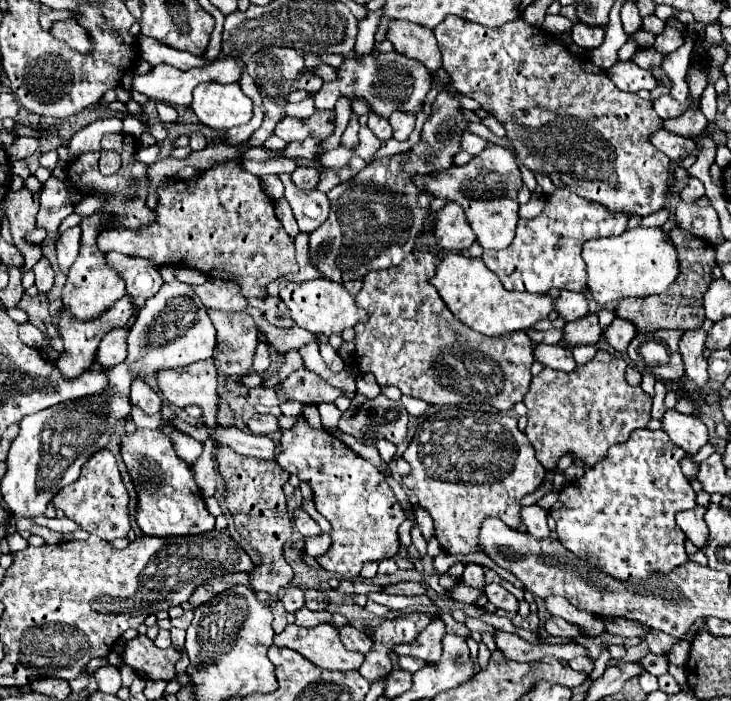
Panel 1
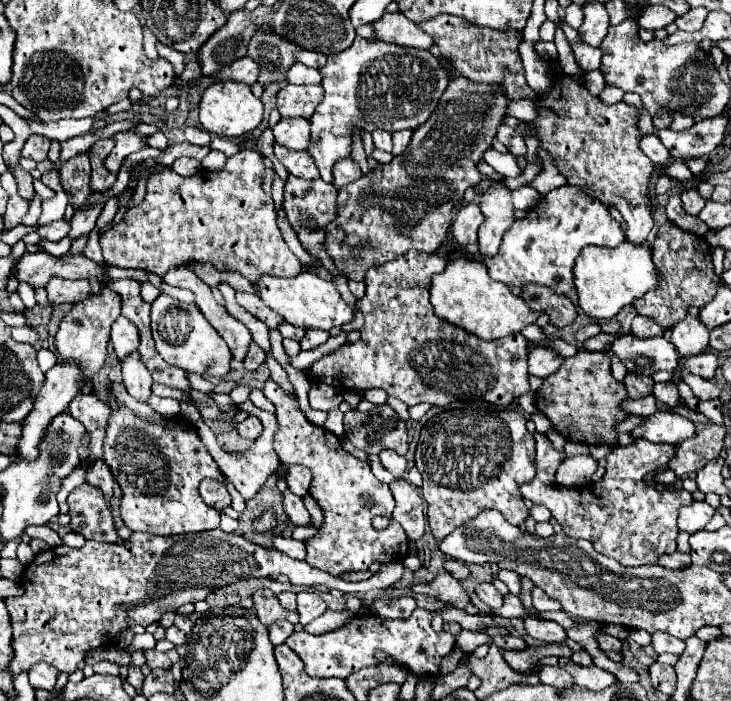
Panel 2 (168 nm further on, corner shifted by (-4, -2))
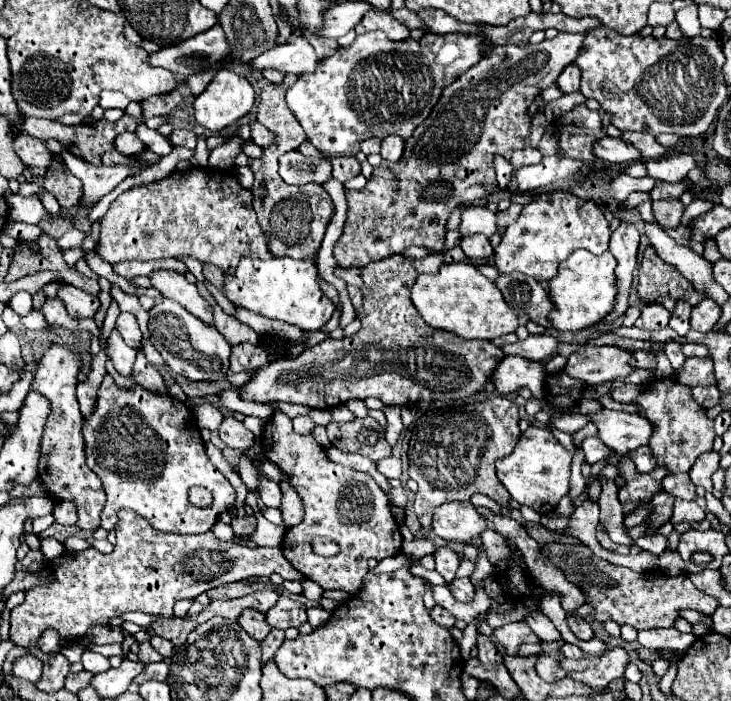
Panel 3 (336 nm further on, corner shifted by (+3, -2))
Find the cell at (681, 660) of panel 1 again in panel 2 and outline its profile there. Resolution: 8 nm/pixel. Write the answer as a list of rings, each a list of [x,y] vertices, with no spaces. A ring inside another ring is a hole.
[[[652,633],[652,649],[660,655],[660,653],[674,653],[674,655],[682,655],[686,643],[668,635],[668,633]]]

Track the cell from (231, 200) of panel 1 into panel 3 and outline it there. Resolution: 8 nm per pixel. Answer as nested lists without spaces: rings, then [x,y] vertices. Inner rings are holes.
[[[191,167],[165,179],[133,187],[121,193],[101,219],[97,253],[103,261],[149,261],[189,255],[201,263],[213,263],[225,273],[235,273],[243,257],[273,259],[265,233],[251,205],[253,195],[241,187],[233,171]]]

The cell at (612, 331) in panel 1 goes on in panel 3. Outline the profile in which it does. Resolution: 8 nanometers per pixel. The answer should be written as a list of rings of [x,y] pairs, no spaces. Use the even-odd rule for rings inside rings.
[[[651,303],[651,305],[645,305],[641,309],[641,315],[635,321],[635,327],[649,329],[649,331],[659,331],[659,329],[665,329],[667,327],[669,317],[671,317],[671,313],[663,305]]]

